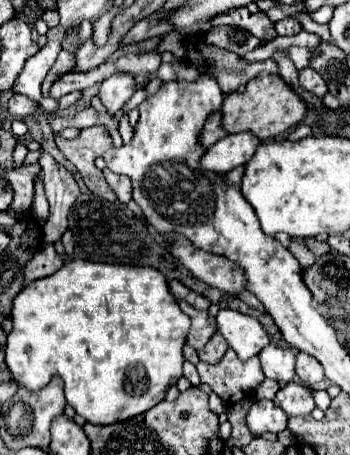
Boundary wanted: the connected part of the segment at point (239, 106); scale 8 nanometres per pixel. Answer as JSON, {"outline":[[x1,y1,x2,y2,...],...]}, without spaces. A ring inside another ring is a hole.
{"outline":[[260,72,254,80,250,80,250,84,246,84,246,90,242,94,232,92,226,96,222,112,226,132,230,134,252,132,260,140,268,140,300,124,306,118,306,102,300,96,296,96,296,92,280,78,280,74]]}

